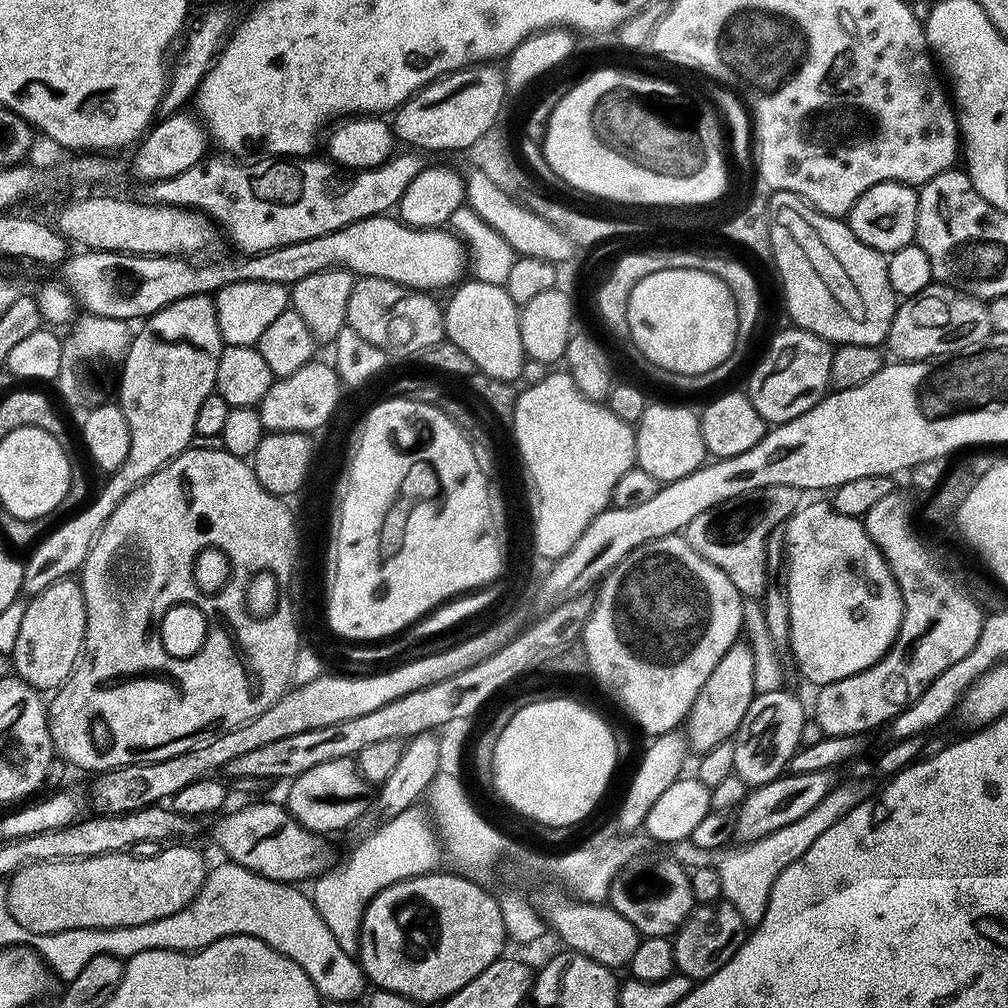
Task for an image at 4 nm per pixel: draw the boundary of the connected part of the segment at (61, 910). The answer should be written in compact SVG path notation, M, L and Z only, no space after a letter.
M176 842L161 847L154 858L137 858L128 852L104 850L98 856L84 859L50 860L26 865L7 881L8 909L30 934L65 932L75 928L129 928L178 914L200 893L206 875L203 854L184 844L187 843Z

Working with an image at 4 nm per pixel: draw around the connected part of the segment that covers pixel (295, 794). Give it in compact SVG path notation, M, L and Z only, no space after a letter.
M353 757L334 758L334 762L322 762L319 766L310 766L306 774L295 777L287 785L288 813L303 827L317 834L340 832L348 828L360 815L370 808L370 785L360 772Z

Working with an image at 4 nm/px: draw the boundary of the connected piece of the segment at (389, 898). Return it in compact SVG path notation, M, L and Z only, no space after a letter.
M443 870L412 876L386 886L365 908L361 922L358 963L364 975L373 980L376 988L394 990L415 1000L417 1005L439 1005L440 1001L453 996L466 982L474 982L486 966L501 959L506 943L501 901L492 897L483 883L468 879L463 874L451 876Z

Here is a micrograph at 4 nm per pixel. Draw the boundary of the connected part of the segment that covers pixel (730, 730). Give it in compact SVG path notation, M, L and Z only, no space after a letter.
M748 642L734 643L726 654L722 654L718 666L714 666L710 678L706 678L706 686L702 686L698 698L688 711L686 739L691 751L705 754L724 741L731 741L756 695L752 646Z

